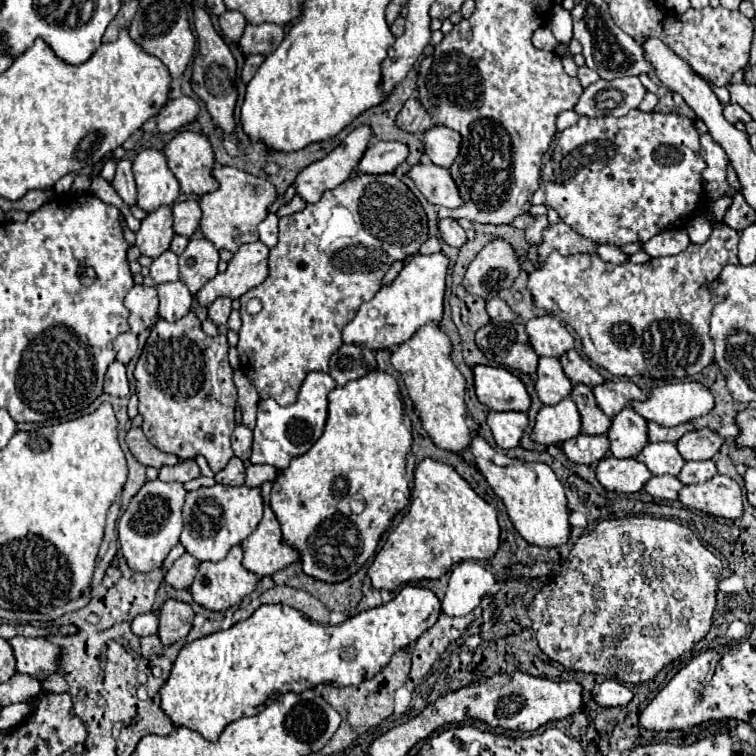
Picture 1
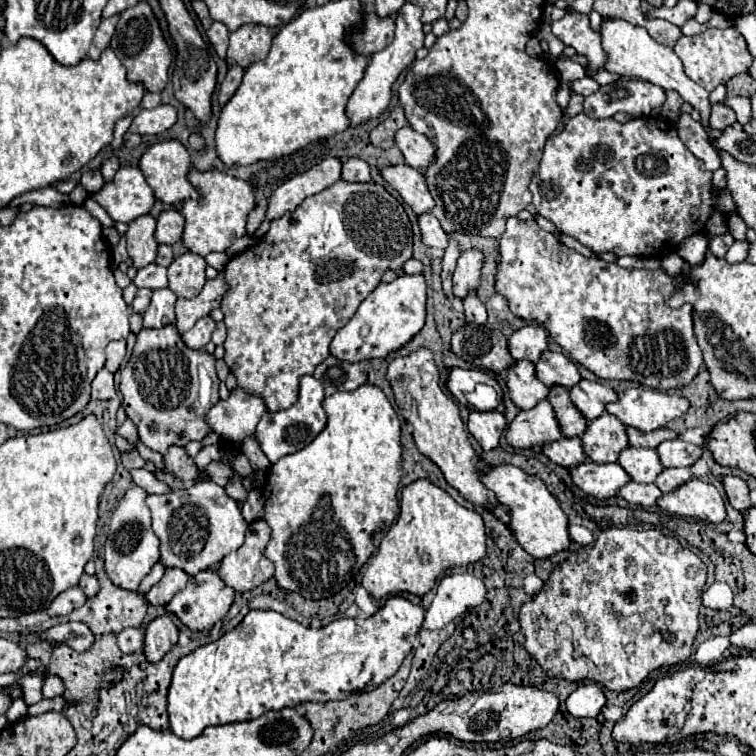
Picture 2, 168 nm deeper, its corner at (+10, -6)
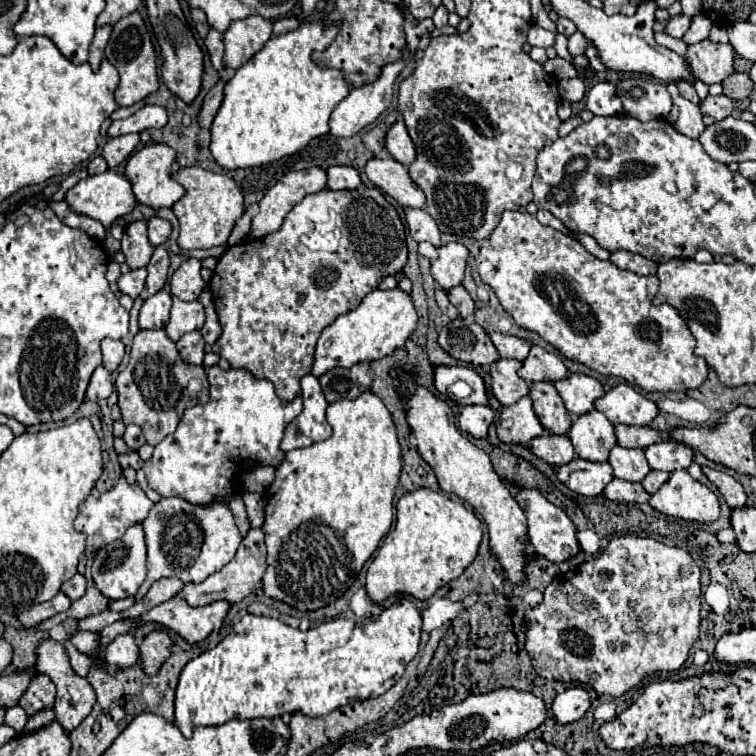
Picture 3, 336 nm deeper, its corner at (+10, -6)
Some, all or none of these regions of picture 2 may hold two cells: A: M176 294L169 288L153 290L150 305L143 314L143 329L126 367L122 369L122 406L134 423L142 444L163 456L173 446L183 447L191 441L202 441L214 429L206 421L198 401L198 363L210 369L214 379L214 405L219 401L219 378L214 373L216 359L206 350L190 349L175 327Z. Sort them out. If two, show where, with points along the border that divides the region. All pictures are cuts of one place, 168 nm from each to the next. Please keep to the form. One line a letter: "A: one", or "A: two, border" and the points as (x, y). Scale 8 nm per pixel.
A: two, border (174, 325), (165, 324), (159, 328), (144, 328)

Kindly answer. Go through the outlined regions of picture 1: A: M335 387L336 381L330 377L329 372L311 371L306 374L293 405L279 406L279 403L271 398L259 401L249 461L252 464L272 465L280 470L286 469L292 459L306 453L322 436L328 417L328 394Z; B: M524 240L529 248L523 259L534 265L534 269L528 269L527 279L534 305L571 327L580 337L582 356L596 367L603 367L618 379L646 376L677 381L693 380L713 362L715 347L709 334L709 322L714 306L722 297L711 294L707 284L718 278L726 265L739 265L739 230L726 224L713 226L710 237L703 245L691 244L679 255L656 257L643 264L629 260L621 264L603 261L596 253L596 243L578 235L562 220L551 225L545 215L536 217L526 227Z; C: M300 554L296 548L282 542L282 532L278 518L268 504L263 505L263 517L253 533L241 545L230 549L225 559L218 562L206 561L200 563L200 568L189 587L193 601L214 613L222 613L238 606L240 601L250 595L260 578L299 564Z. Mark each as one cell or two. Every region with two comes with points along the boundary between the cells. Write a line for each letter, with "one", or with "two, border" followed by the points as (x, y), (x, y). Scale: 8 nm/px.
A: one
B: two, border (550, 224), (542, 233), (537, 248), (542, 260), (553, 251), (562, 254), (595, 252)
C: two, border (241, 545), (241, 563), (259, 578)

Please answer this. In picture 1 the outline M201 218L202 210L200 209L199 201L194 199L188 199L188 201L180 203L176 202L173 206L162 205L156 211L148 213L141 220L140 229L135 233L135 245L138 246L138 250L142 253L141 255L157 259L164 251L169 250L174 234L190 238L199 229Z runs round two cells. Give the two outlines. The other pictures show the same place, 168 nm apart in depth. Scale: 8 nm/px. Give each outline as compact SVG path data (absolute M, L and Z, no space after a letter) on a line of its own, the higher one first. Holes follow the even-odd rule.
M188 199L188 201L176 202L171 206L173 213L174 234L191 237L199 229L202 210L199 201Z
M162 205L156 211L148 213L141 220L140 229L135 235L135 245L141 255L157 259L164 251L169 250L174 238L171 206Z

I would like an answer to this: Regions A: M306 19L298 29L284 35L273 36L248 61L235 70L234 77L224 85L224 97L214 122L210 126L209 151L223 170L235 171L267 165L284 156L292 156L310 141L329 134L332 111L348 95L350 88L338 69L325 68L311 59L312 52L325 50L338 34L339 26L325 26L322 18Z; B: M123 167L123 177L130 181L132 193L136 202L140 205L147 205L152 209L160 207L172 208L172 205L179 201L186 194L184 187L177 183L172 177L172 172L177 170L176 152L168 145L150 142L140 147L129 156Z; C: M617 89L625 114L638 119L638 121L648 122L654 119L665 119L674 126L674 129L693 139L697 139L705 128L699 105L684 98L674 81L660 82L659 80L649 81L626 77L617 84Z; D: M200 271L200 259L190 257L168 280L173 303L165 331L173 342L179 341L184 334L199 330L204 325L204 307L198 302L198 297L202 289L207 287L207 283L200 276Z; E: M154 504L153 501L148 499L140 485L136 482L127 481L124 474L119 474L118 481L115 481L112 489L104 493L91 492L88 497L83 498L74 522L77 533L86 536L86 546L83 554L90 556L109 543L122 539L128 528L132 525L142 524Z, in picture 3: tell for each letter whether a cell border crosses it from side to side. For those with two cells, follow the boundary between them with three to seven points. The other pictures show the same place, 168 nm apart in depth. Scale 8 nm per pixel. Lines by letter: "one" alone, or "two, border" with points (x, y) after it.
A: one
B: one
C: two, border (667, 82), (666, 89), (672, 102), (666, 117), (667, 119)
D: two, border (173, 296), (183, 300), (197, 300)
E: one

